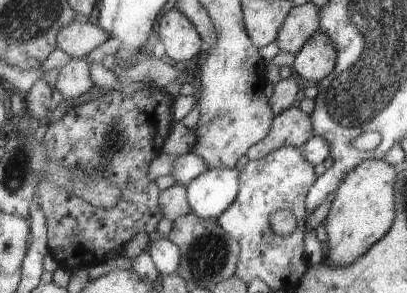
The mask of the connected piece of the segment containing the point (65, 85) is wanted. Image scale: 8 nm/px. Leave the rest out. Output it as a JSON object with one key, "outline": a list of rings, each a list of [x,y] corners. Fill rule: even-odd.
{"outline":[[[72,58],[60,69],[56,80],[56,89],[62,93],[65,100],[78,97],[92,89],[90,79],[90,64],[83,58]]]}

